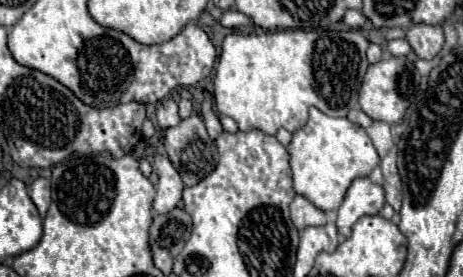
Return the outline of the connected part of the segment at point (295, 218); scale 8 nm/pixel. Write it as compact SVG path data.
M295 195L295 199L289 205L291 211L291 221L293 225L303 231L309 225L325 225L325 213L321 209L317 209L311 201L307 201L303 195Z

